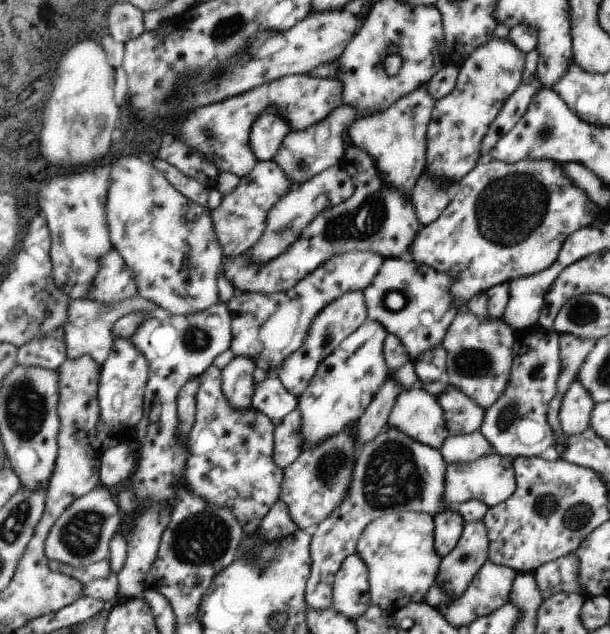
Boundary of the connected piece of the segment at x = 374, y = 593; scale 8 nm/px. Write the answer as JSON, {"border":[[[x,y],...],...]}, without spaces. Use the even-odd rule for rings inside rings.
{"border":[[[420,512],[386,514],[362,532],[356,554],[368,566],[370,606],[380,606],[388,614],[396,614],[406,604],[420,604],[430,592],[440,570],[440,556],[434,548],[434,518]]]}

